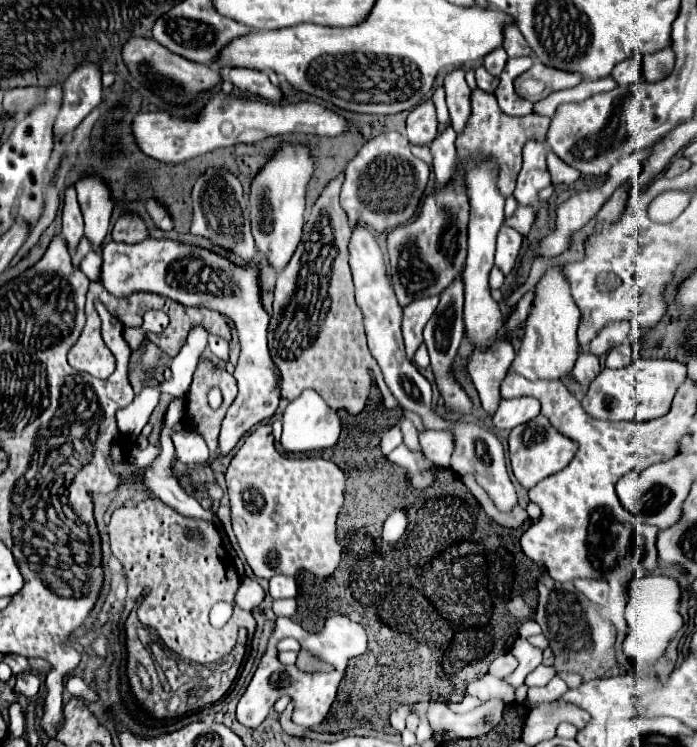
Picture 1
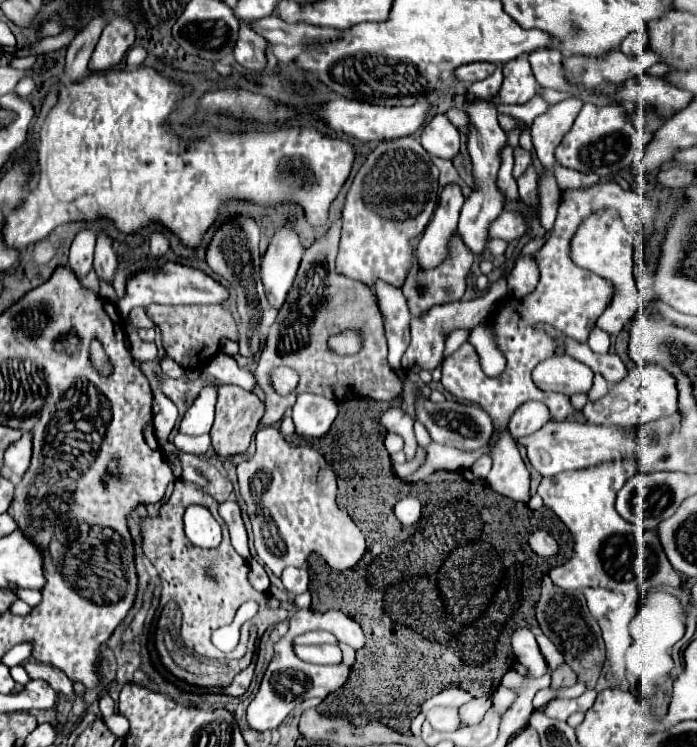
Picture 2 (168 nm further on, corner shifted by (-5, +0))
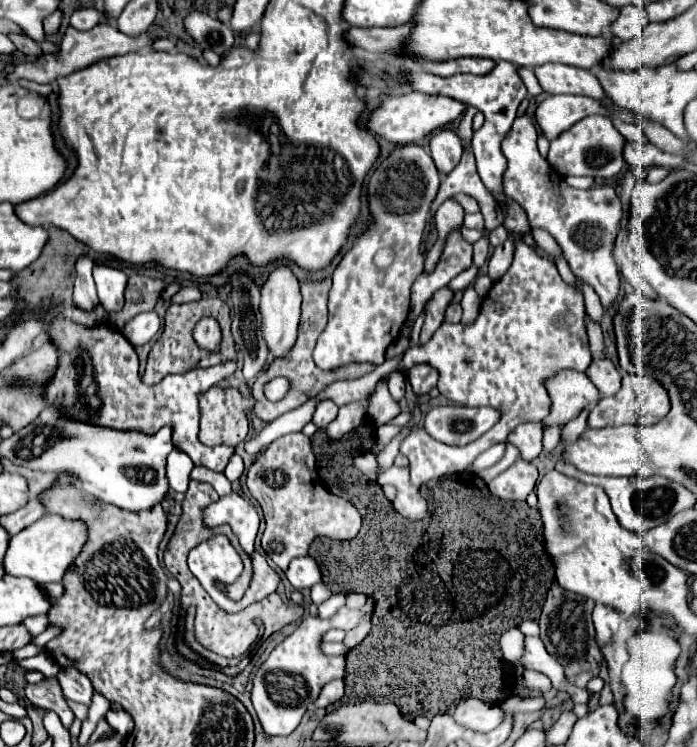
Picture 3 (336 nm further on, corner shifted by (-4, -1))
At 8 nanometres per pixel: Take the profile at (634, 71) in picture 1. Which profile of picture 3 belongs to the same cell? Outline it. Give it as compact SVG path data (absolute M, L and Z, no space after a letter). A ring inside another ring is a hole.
M623 5L617 19L611 23L611 33L621 41L631 41L641 35L641 29L647 25L645 7Z

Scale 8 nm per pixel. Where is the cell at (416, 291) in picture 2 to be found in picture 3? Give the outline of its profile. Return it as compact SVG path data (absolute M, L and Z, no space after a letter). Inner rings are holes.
M443 287L439 289L431 301L427 303L427 317L425 317L425 323L423 323L423 329L421 329L421 335L419 335L419 343L427 343L433 333L439 329L439 325L443 323L443 315L445 315L445 309L449 305L449 301L453 299L453 291L449 287Z

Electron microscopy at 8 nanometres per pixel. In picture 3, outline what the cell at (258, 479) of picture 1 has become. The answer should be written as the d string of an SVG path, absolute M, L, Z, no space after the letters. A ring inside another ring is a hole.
M289 433L275 439L251 465L247 473L247 487L259 501L267 523L261 547L283 571L289 567L291 559L307 555L309 545L317 535L345 541L353 539L361 529L359 511L349 501L323 487L317 475L311 439L303 433Z

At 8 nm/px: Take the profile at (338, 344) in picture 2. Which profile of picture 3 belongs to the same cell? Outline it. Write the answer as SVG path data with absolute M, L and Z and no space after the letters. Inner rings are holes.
M409 143L407 147L395 149L387 159L383 159L369 175L369 207L373 213L373 227L361 235L349 253L341 259L333 273L333 287L329 293L329 323L319 335L317 347L313 351L315 365L323 371L335 371L349 363L373 363L381 365L385 361L385 349L393 339L401 335L401 327L409 313L411 285L423 271L421 239L429 219L431 201L439 189L439 173L427 149Z

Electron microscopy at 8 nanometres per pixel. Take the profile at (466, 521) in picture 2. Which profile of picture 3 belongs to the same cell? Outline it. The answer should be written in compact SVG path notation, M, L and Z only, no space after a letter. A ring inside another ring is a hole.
M367 419L357 431L351 431L349 435L345 435L341 441L331 441L327 435L323 435L323 429L319 429L313 435L313 453L317 457L317 469L319 469L319 477L325 483L325 487L335 493L341 495L343 499L349 499L361 513L363 517L363 527L361 531L353 537L353 541L345 541L341 543L338 540L331 539L315 539L311 543L309 553L311 557L317 559L321 573L323 573L323 583L329 585L333 589L333 593L365 593L371 595L375 599L375 613L373 613L373 627L369 631L369 635L355 647L351 649L351 653L347 653L347 669L345 669L345 697L343 703L361 703L361 701L385 701L385 703L395 703L403 715L407 715L407 719L415 719L417 715L423 715L427 719L433 719L435 715L447 711L453 703L461 701L461 699L481 699L485 703L497 705L503 703L511 691L513 691L513 677L515 671L511 669L511 665L503 659L501 655L501 647L499 647L499 639L501 635L509 629L509 627L517 627L521 621L525 619L539 619L541 607L545 603L545 595L551 587L551 583L555 581L555 571L553 571L553 563L549 559L549 555L545 553L543 547L543 521L537 509L531 509L525 501L503 501L499 497L495 497L485 481L479 479L479 485L463 485L463 483L445 483L443 487L435 489L435 501L431 501L431 517L425 521L411 521L401 517L391 501L383 495L381 487L375 481L369 481L365 475L361 475L355 467L353 467L353 457L359 453L369 451L369 447L375 443L375 431L371 421Z

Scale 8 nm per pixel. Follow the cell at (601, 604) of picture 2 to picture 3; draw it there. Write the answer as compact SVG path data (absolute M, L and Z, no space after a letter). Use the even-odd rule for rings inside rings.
M597 603L595 605L595 611L593 611L593 623L595 623L595 639L597 639L597 647L605 647L611 643L611 637L617 633L619 629L619 623L621 623L621 615L607 607L607 605L601 605Z

